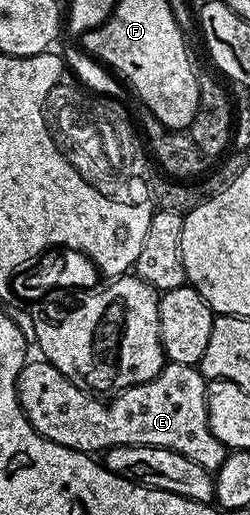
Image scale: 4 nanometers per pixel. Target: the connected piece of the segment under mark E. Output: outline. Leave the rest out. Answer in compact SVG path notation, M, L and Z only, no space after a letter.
M27 361L18 374L18 400L28 421L48 441L56 441L56 445L64 445L73 451L102 453L107 447L163 447L176 453L184 453L188 461L196 461L196 465L204 465L211 473L218 472L221 463L227 457L228 449L220 441L216 441L216 433L208 425L208 405L206 404L205 375L197 366L189 367L179 363L167 362L162 372L152 381L144 381L140 385L132 385L128 389L117 392L105 403L105 398L95 397L91 392L77 387L70 379L65 379L51 363L45 361Z

